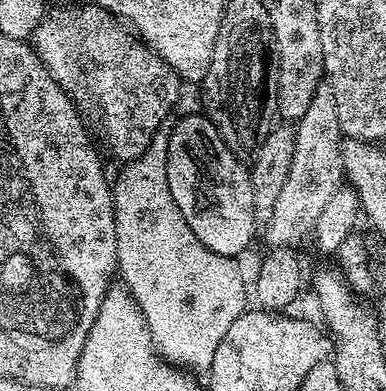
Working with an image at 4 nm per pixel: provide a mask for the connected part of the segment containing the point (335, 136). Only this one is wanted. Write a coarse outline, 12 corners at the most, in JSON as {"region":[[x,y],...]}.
{"region":[[317,90],[263,224],[265,248],[296,249],[341,186],[334,103]]}

